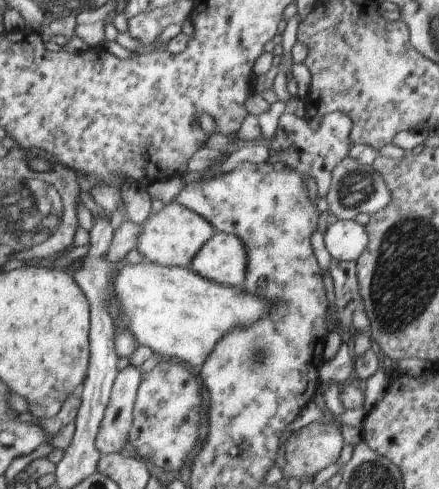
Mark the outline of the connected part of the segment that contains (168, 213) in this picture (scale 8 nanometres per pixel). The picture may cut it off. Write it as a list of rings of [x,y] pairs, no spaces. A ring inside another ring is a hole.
[[[178,203],[164,205],[156,214],[149,214],[147,220],[140,226],[141,233],[136,242],[136,251],[151,263],[182,268],[189,266],[202,245],[216,233],[215,228],[207,219]]]

